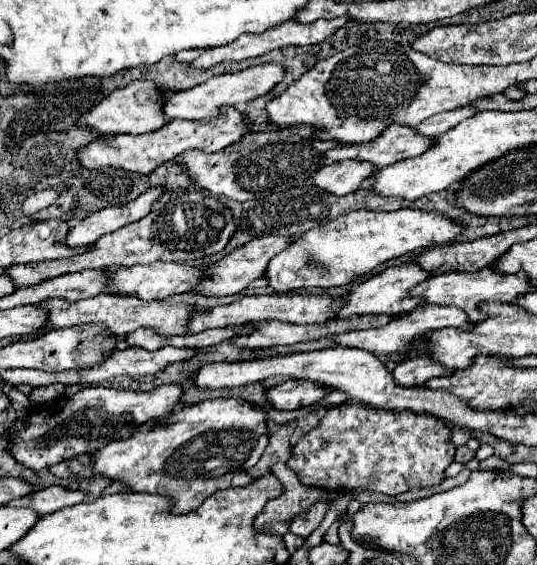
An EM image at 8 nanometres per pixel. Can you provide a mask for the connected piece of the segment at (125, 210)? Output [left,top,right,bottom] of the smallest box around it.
[65,187,163,247]

